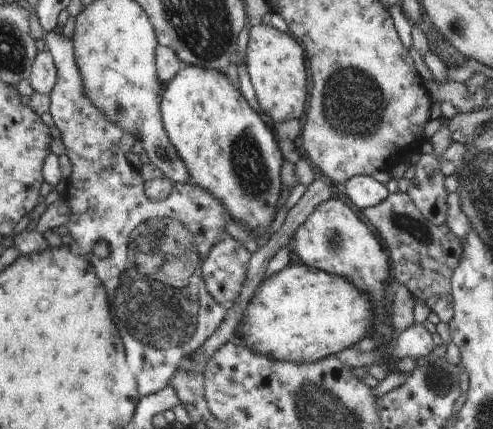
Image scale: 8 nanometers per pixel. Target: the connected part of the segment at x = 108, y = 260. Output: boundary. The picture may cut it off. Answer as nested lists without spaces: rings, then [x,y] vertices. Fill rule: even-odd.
[[[54,30],[42,39],[57,70],[57,82],[49,94],[49,114],[61,131],[73,170],[63,192],[71,206],[70,218],[64,225],[76,241],[75,250],[91,264],[105,288],[111,318],[121,336],[127,366],[135,376],[140,396],[166,392],[169,380],[181,368],[182,360],[198,351],[226,317],[226,311],[206,290],[199,271],[211,248],[227,234],[227,222],[234,219],[219,198],[213,198],[213,194],[201,186],[176,184],[163,201],[153,202],[147,198],[142,177],[125,157],[138,140],[137,136],[129,131],[130,128],[121,130],[117,124],[109,122],[103,112],[93,106],[83,88],[72,39]]]

